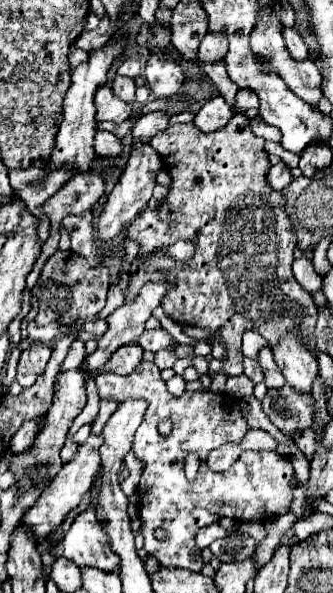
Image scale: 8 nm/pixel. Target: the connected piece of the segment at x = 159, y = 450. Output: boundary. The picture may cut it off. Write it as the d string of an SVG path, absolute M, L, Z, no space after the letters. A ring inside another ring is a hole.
M145 361L131 375L101 373L95 377L95 381L101 397L115 397L119 401L129 397L143 397L149 403L145 421L135 433L133 453L145 463L137 491L141 501L143 548L161 565L183 567L199 573L205 565L199 547L195 547L195 535L201 527L217 523L223 517L235 517L239 521L265 521L273 515L289 511L293 497L293 489L289 489L289 481L293 479L293 465L275 451L243 453L237 463L233 463L223 473L213 473L207 463L201 463L197 479L187 481L183 473L183 459L189 451L199 453L201 461L205 461L211 449L225 441L239 443L249 429L235 401L229 405L227 395L195 391L183 393L183 397L173 397L165 389L165 381L161 379L157 365ZM163 419L173 419L173 431L167 439L157 431L157 423ZM157 528L164 529L167 538L157 540L153 536Z

